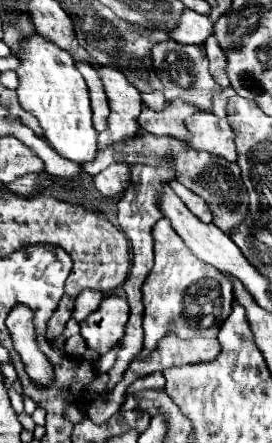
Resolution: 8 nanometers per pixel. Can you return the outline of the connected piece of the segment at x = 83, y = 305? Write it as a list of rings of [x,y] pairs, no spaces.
[[[83,289],[79,293],[79,297],[75,299],[73,309],[73,317],[77,321],[83,321],[89,313],[93,313],[93,309],[97,309],[97,303],[101,303],[103,293],[101,291],[93,291],[93,289]]]

